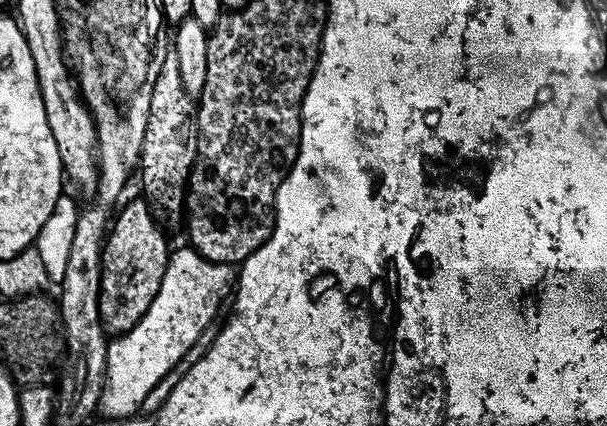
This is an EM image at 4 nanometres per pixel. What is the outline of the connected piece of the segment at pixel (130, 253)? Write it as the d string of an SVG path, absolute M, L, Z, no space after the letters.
M130 201L123 207L114 223L114 234L111 237L109 234L102 246L98 275L99 319L110 335L127 333L140 323L152 299L156 299L156 291L160 291L162 276L172 256L171 250L166 250L166 237L161 227L150 214L151 206L143 201Z

